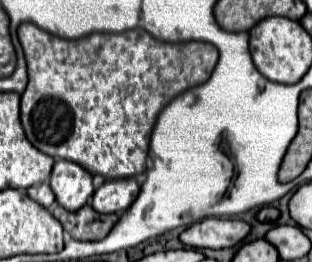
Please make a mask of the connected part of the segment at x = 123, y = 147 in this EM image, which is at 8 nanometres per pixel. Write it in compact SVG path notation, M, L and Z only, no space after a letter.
M22 23L18 27L18 39L28 67L28 85L20 101L20 119L28 141L50 157L80 163L92 175L100 173L106 179L132 177L146 171L150 133L160 109L178 93L204 83L218 61L218 49L210 43L164 43L144 29L132 29L128 35L92 33L68 41L38 29L34 23Z

